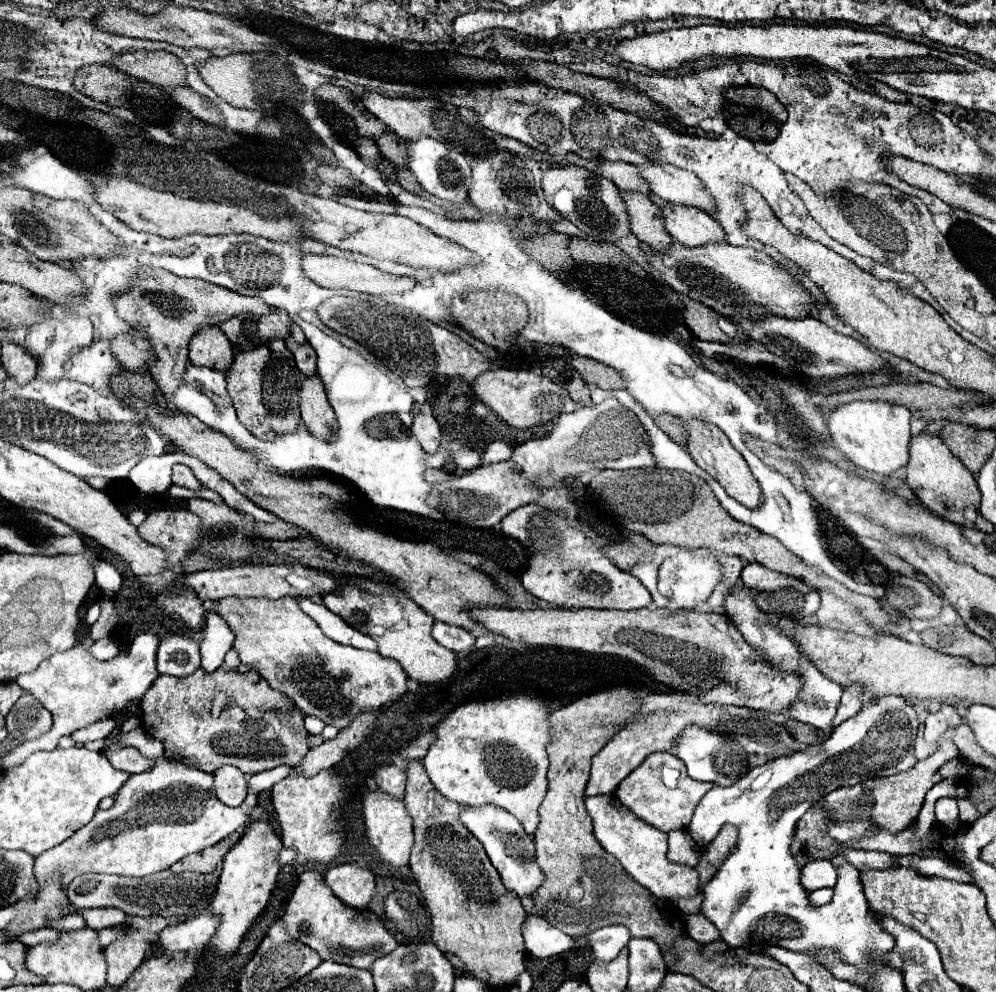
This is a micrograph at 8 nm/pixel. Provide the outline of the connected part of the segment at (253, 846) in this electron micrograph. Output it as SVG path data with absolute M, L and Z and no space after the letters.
M256 820L248 826L240 842L232 846L232 850L226 854L220 882L210 904L212 912L220 918L220 924L208 946L214 958L230 958L240 948L248 928L254 924L258 914L266 908L270 894L276 886L276 876L280 872L280 864L278 864L280 850L282 850L282 842L274 834L270 824L264 820Z

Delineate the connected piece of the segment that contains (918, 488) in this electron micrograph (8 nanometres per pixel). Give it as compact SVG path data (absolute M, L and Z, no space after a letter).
M920 432L916 436L912 436L910 442L910 462L906 466L908 470L908 478L906 482L910 484L910 488L916 492L916 496L938 516L942 518L952 518L954 512L962 514L962 524L964 524L964 516L966 516L966 508L974 502L980 502L980 488L976 486L976 478L974 474L960 462L960 458L956 458L952 454L952 450L948 450L946 442L930 432Z

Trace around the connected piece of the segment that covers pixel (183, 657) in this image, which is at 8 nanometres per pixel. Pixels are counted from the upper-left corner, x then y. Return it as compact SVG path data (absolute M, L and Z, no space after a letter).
M166 636L158 648L158 672L188 676L200 668L200 644L188 636Z

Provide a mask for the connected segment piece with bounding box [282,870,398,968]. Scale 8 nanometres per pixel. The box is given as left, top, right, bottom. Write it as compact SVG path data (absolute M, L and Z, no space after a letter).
M312 870L300 876L282 922L294 940L316 950L322 960L348 964L354 968L370 968L376 958L386 956L398 946L394 936L384 928L382 920L374 912L344 906L344 902L340 902L340 898L336 898L328 888L324 876Z

